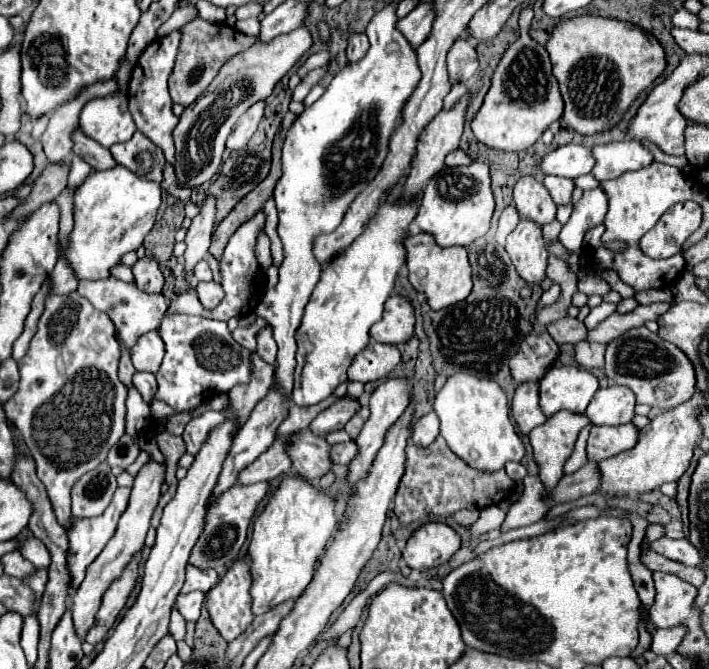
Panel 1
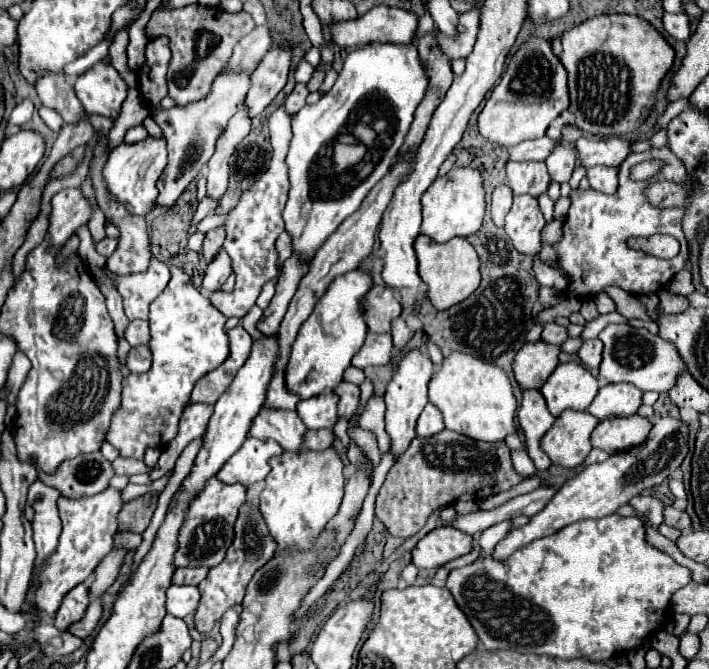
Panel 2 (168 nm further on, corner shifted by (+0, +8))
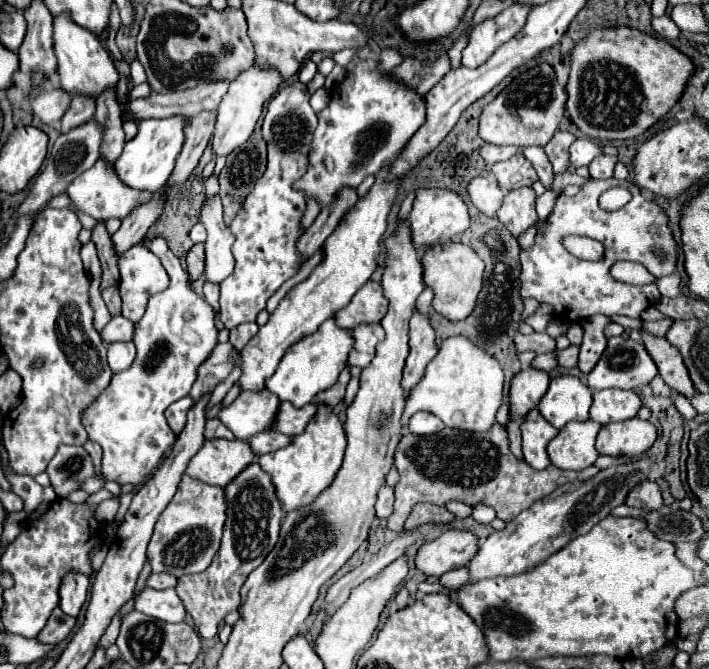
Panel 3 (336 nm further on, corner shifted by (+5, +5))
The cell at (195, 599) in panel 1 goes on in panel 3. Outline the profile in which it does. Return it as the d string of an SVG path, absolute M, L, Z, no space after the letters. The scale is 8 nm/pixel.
M143 587L143 591L135 597L135 609L167 623L179 623L185 619L185 607L175 589L159 591Z

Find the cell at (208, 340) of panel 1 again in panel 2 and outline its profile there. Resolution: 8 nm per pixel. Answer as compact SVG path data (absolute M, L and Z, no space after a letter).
M170 266L172 280L168 282L166 290L154 304L150 304L150 350L152 350L152 368L146 374L126 374L124 390L122 390L122 408L114 414L112 426L106 434L106 440L120 450L124 458L142 460L144 450L148 446L166 446L178 432L178 420L182 408L186 406L192 388L200 378L208 372L216 370L224 360L230 356L228 334L224 328L226 316L222 316L190 282L190 276L176 266Z

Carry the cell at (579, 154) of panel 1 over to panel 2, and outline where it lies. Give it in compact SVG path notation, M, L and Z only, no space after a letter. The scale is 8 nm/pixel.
M548 136L536 138L536 140L526 140L510 148L510 160L530 160L530 162L544 162L558 146L562 140L552 140Z

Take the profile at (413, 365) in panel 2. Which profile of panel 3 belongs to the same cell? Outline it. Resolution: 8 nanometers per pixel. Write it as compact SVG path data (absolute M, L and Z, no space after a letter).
M415 307L413 317L409 321L409 357L407 357L403 381L401 381L401 385L405 389L413 387L413 383L417 383L417 379L421 379L429 359L433 359L435 353L437 353L435 331L429 323L429 317L419 313Z

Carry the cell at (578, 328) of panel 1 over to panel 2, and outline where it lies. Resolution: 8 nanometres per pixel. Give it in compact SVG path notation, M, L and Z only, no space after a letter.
M548 322L544 326L542 340L550 342L550 344L564 344L568 340L568 328L564 328L564 326L556 324L556 322Z

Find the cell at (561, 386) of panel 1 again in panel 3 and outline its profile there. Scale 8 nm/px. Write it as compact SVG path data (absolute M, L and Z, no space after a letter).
M563 375L549 383L539 403L539 413L555 427L563 429L569 421L587 421L591 407L591 391L579 377Z

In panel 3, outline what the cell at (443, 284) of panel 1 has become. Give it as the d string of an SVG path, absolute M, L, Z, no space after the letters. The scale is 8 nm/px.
M443 243L425 251L423 259L423 281L435 291L433 309L449 321L461 321L475 309L477 295L483 285L483 263L477 253L461 243Z

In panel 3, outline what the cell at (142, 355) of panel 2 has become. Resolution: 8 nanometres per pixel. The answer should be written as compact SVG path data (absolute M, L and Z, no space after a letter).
M109 343L107 357L109 357L109 367L113 373L123 371L135 359L135 345L133 343Z

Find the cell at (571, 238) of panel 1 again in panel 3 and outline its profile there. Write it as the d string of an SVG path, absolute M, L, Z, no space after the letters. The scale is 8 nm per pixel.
M599 155L599 157L595 157L589 165L591 179L609 179L609 177L613 177L615 163L617 163L617 155Z

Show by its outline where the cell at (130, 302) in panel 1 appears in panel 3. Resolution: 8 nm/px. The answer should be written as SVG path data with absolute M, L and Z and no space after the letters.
M135 245L119 257L119 271L123 299L121 315L137 323L145 313L149 297L169 287L169 277L161 267L161 261L143 245Z

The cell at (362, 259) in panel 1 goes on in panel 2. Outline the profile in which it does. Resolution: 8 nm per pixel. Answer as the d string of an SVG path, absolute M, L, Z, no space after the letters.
M362 266L342 276L336 276L330 282L330 288L318 300L310 318L300 327L296 342L292 344L292 356L286 366L286 380L290 388L298 392L298 396L312 398L322 392L328 392L330 386L338 386L342 382L344 370L350 366L352 356L360 350L366 338L362 300L366 298L372 286L372 272L368 272Z

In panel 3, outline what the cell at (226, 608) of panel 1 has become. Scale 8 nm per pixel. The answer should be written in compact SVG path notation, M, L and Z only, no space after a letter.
M253 461L245 467L237 479L233 479L225 487L227 499L227 521L223 527L223 541L221 551L213 557L211 565L203 573L183 575L177 581L177 595L185 603L187 613L193 617L199 635L205 639L213 639L217 635L219 623L225 619L227 613L237 611L241 605L241 587L249 573L263 563L263 559L273 551L279 539L279 525L283 519L283 505L275 493L275 485L271 477Z

